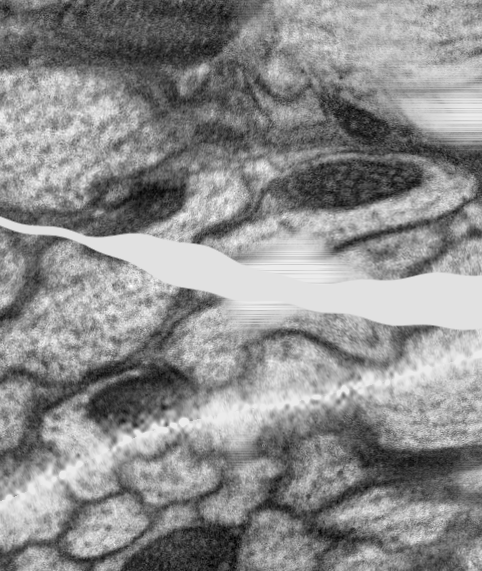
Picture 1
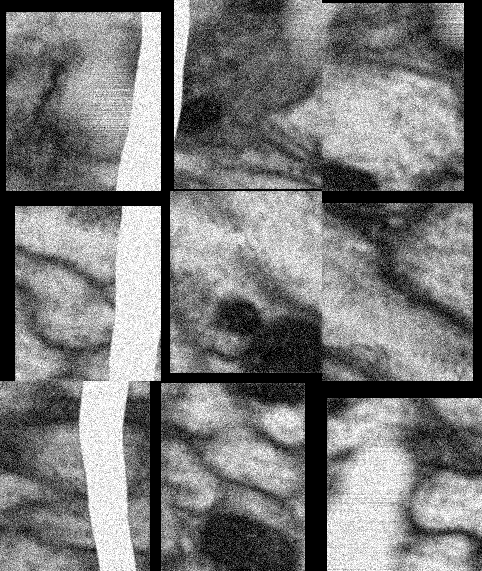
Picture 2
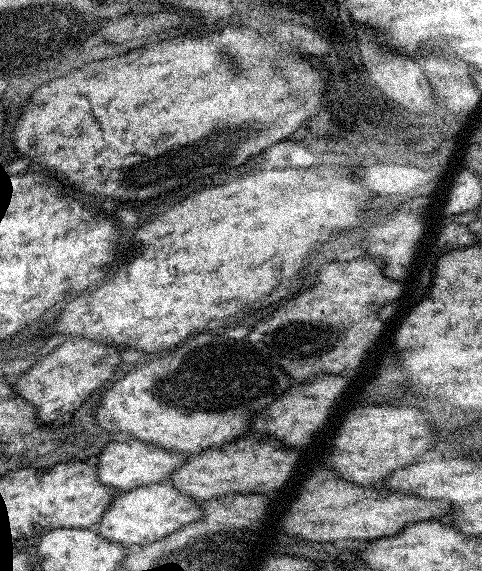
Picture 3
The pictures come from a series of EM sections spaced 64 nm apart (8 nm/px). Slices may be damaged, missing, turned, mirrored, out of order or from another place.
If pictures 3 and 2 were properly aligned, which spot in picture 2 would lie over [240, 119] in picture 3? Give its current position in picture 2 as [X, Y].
[305, 127]

